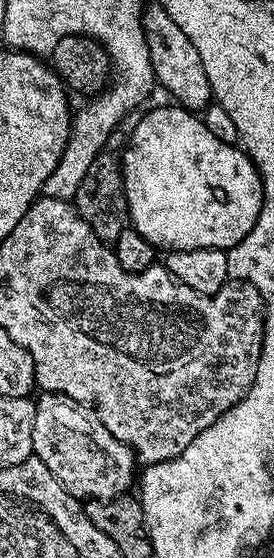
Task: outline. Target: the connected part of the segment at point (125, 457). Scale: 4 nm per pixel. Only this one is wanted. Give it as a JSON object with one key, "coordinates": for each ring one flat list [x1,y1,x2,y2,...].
{"coordinates":[[44,392,39,396,41,398,35,399,34,457,42,460,52,475,78,499,116,498,129,493,138,478,138,463,132,449,102,424,92,407,65,394]]}

